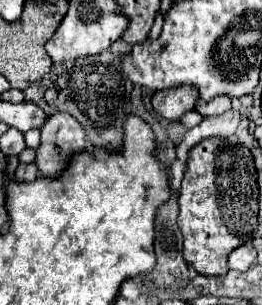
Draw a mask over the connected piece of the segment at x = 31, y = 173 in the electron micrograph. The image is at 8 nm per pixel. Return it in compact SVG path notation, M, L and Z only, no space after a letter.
M19 163L17 175L21 181L33 181L39 175L39 169L35 167L35 163Z

